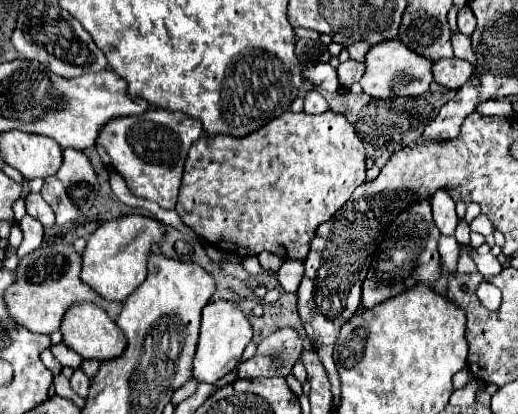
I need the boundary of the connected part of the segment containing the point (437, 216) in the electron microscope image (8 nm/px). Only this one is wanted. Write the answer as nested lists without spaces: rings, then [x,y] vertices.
[[[436,190],[430,200],[432,200],[432,214],[434,214],[434,222],[436,222],[438,230],[442,234],[452,236],[454,234],[454,228],[456,228],[456,222],[458,222],[452,196],[448,192]]]

